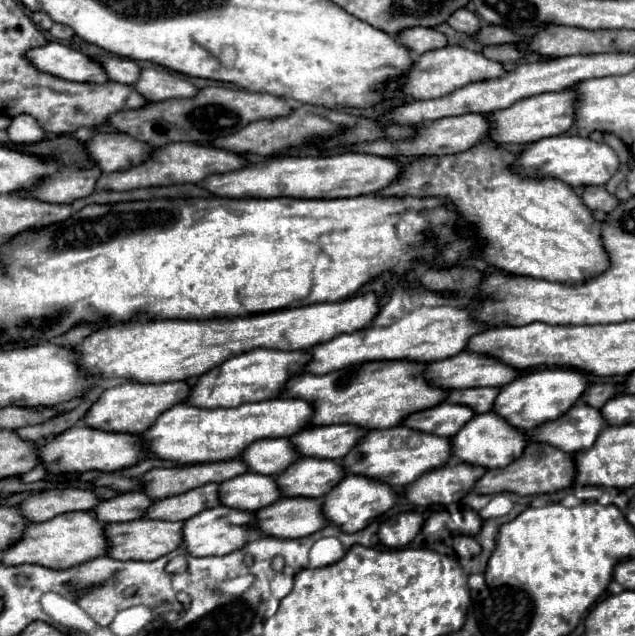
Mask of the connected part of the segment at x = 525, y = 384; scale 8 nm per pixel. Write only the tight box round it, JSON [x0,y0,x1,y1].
[491,368,587,430]

